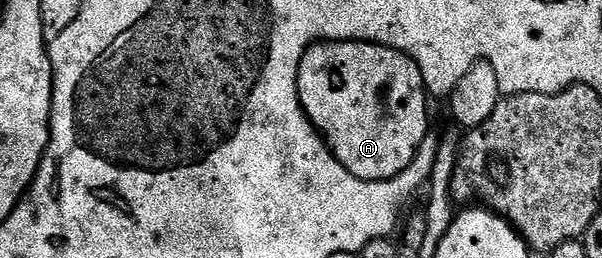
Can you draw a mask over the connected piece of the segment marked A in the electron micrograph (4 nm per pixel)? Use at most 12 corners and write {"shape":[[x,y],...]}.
{"shape":[[320,41],[299,101],[366,181],[401,175],[429,130],[417,63]]}

